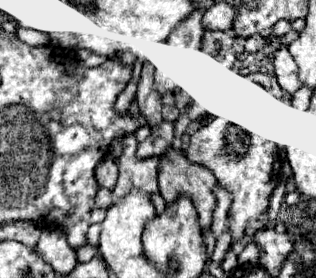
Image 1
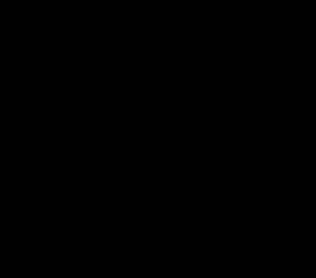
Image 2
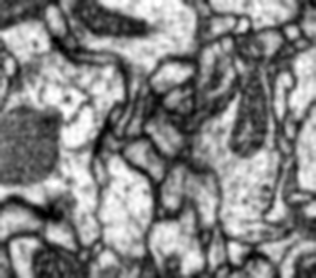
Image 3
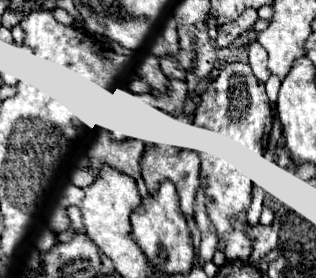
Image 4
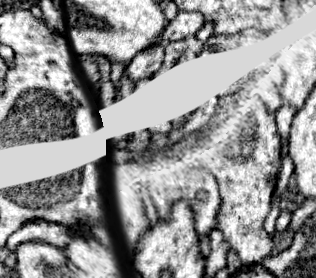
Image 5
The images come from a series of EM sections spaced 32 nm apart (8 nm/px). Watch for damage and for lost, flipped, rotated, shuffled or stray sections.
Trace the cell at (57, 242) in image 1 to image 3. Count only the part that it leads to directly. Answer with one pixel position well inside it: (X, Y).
(60, 233)

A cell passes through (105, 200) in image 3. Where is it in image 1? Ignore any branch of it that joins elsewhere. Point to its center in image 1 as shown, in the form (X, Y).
(122, 231)

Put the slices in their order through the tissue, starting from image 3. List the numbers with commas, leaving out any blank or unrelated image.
3, 5, 4, 1

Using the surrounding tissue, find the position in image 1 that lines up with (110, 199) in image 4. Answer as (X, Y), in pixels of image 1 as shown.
(126, 216)

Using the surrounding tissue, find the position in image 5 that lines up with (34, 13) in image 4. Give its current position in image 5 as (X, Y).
(9, 12)

